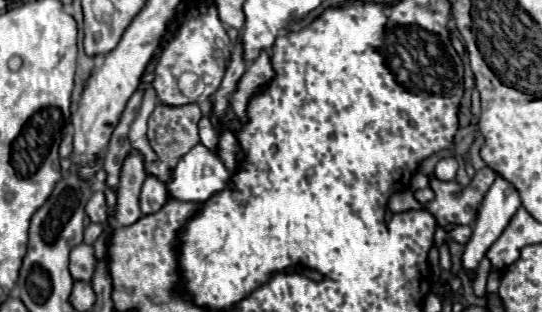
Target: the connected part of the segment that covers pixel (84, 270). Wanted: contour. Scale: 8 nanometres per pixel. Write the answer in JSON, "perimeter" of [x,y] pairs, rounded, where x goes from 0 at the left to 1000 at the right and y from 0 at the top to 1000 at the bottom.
{"perimeter":[[[153,779],[135,792],[131,824],[127,824],[127,869],[131,869],[135,894],[168,901],[168,888],[175,875],[175,849],[179,849],[179,830],[175,830],[172,792],[153,792]]]}

